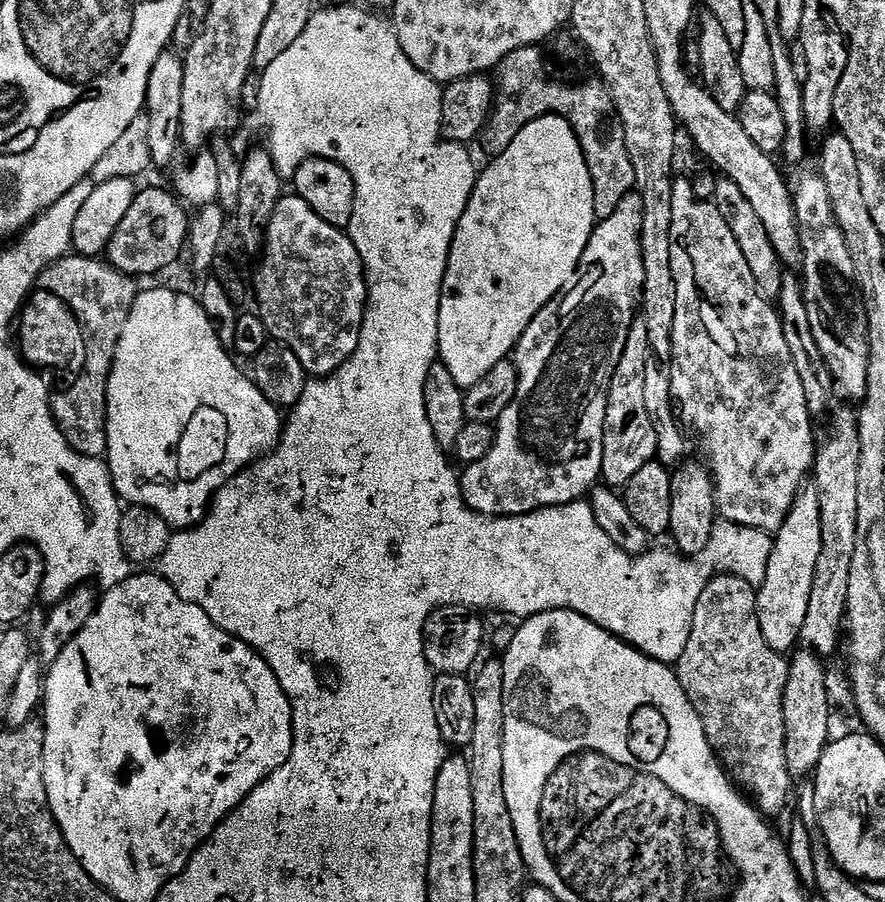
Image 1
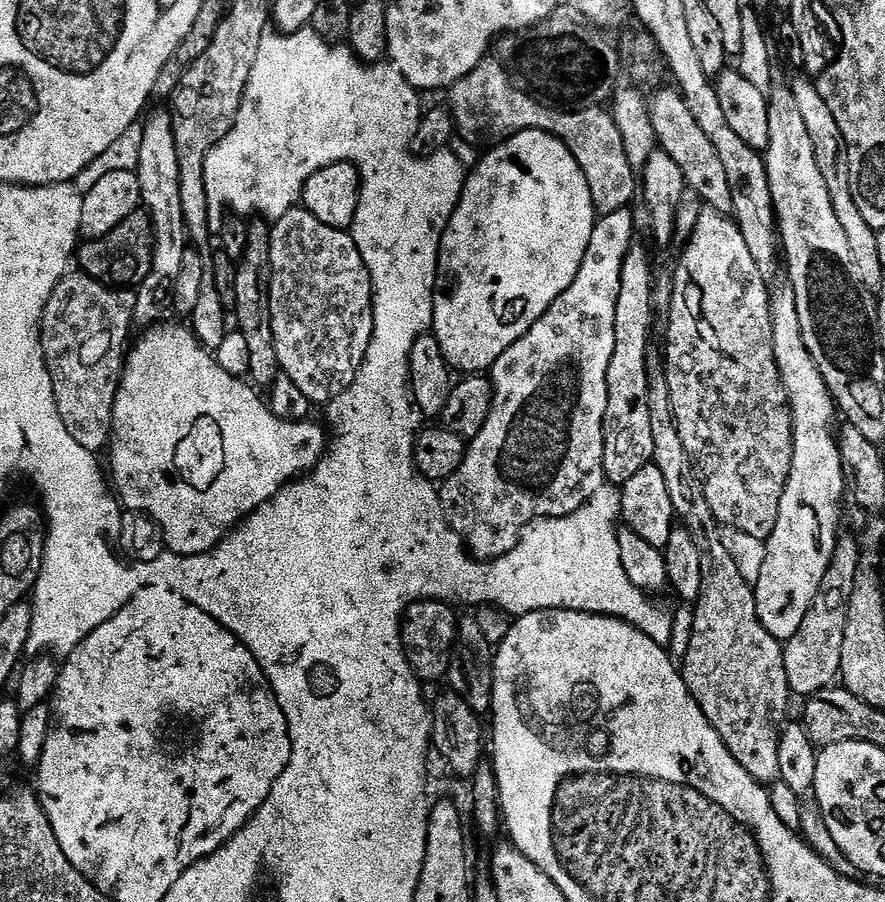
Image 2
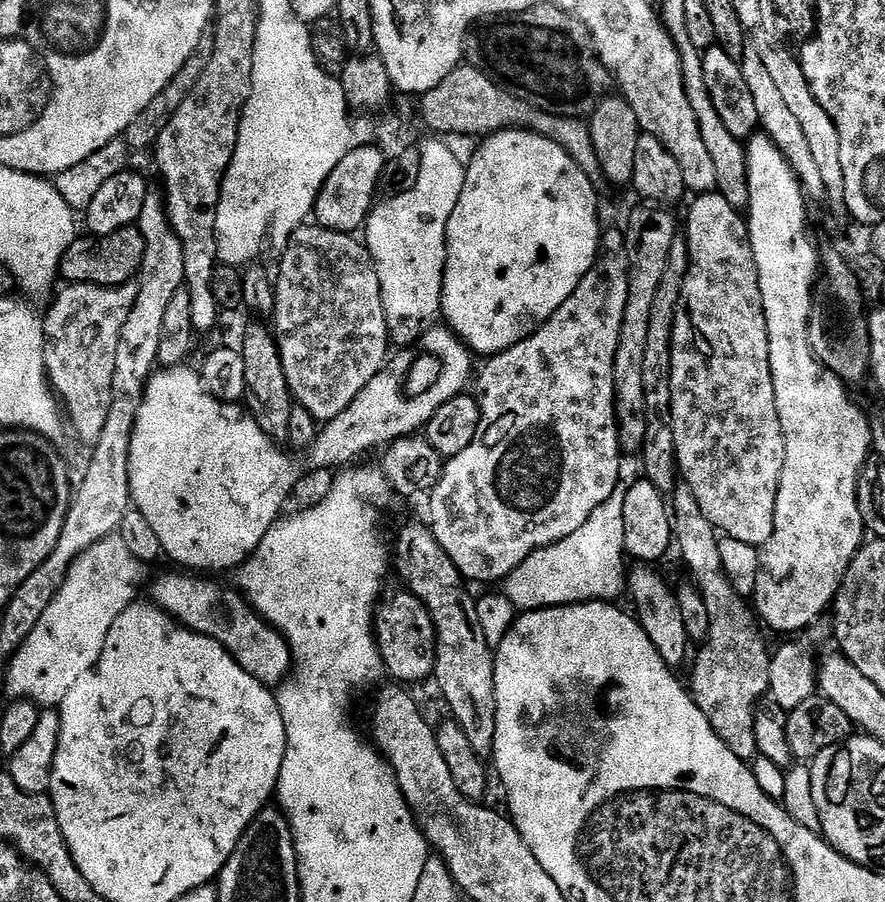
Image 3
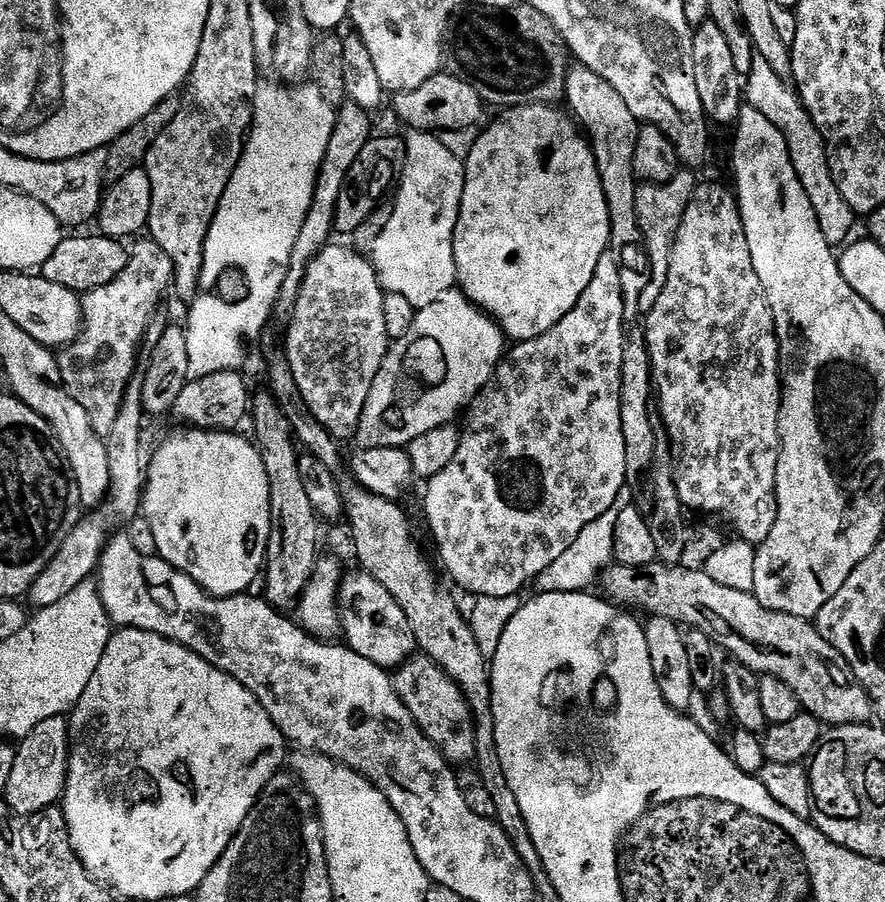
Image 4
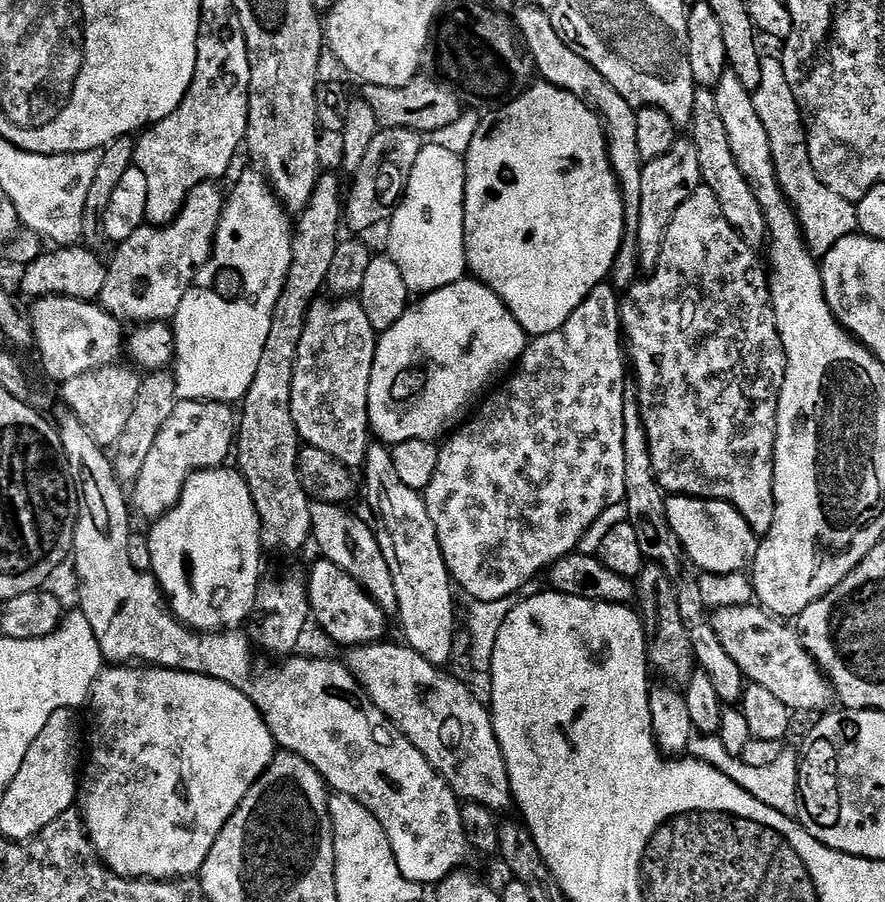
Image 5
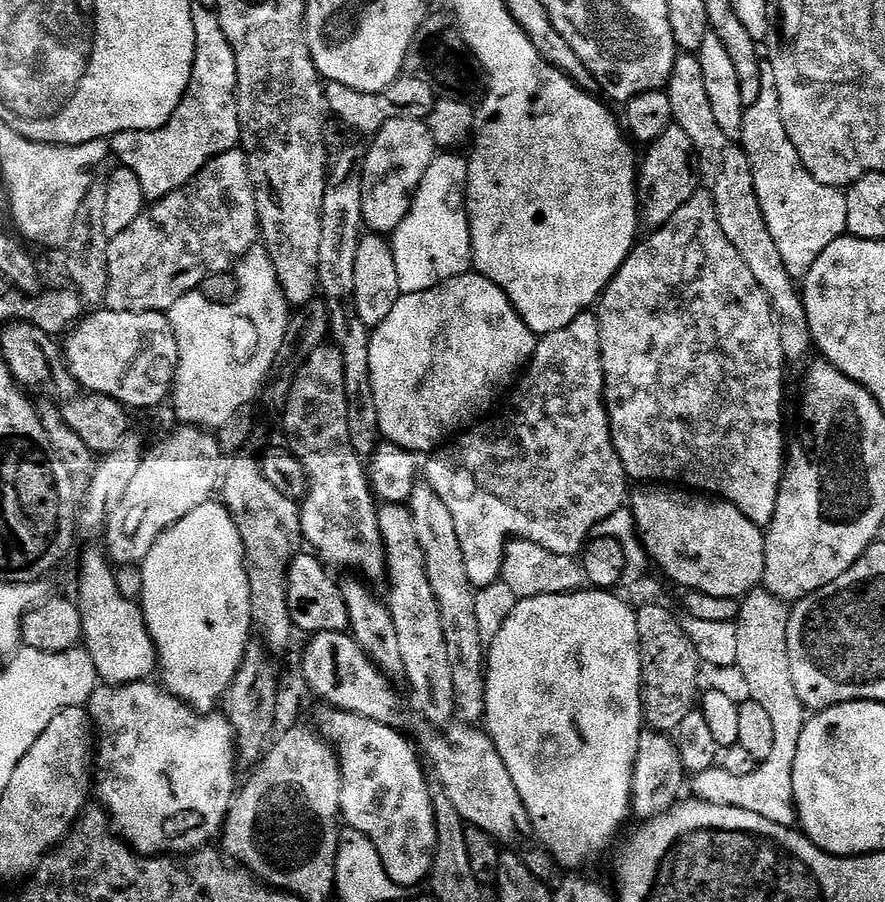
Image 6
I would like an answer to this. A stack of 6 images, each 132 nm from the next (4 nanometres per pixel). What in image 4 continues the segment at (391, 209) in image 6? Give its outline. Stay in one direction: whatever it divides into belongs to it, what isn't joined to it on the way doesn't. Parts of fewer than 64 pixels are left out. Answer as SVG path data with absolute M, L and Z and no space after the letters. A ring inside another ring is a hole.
M380 136L368 141L358 154L354 166L350 166L350 174L346 174L346 182L342 186L342 194L338 194L338 210L334 214L336 232L353 234L366 222L378 204L385 199L386 194L392 188L392 183L400 176L404 163L408 160L408 148L396 136Z

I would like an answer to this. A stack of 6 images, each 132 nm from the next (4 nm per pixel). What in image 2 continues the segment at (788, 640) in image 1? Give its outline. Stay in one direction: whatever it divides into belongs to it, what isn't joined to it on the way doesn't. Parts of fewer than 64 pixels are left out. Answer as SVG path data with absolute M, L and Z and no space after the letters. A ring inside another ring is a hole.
M791 286L784 292L773 291L772 333L774 358L778 362L780 377L792 407L792 465L782 502L778 506L778 522L766 541L766 562L762 574L754 578L756 609L762 626L775 640L787 642L798 634L806 610L826 578L830 558L841 535L840 503L846 500L846 477L840 457L837 433L832 423L838 420L835 400L828 392L822 374L816 369L814 358L806 350L798 322L798 306Z

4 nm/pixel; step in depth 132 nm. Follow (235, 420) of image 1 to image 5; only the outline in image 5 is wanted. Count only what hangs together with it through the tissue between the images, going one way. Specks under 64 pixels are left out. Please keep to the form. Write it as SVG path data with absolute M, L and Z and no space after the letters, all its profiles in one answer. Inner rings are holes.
M465 278L450 286L442 286L421 295L417 300L420 300L417 304L416 301L409 303L402 318L398 318L390 330L379 333L376 342L368 391L368 422L375 439L389 446L411 440L436 442L440 435L443 437L451 433L485 395L484 387L503 368L511 369L530 343L528 333L518 326L518 318L510 314L502 298L498 298L494 290L475 278ZM221 466L218 468L204 468L201 472L196 472L186 482L178 502L166 515L151 525L152 532L147 533L150 546L150 555L153 558L151 575L155 576L160 583L160 590L164 593L171 609L172 615L183 624L197 632L224 632L225 630L236 630L241 627L244 619L253 615L256 606L256 592L262 583L260 576L260 556L262 557L262 545L260 542L260 519L258 510L254 506L254 498L250 494L250 486L244 481L243 476L235 467Z

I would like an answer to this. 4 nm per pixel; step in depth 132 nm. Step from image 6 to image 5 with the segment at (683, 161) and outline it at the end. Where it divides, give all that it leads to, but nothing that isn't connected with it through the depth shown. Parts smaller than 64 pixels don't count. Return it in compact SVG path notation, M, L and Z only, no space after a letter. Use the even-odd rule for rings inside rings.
M678 138L662 158L645 163L642 170L642 211L638 214L638 240L640 246L640 271L656 271L658 254L666 238L666 230L682 202L702 186L702 166L698 162L698 146L690 138Z

